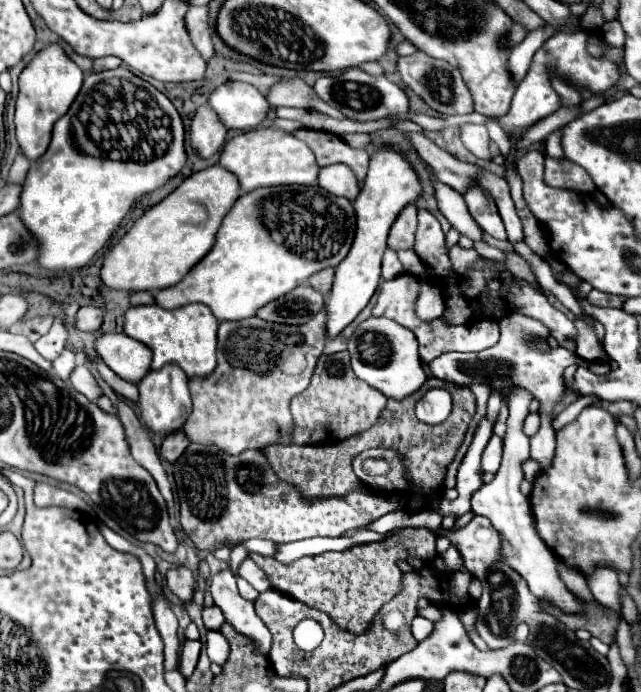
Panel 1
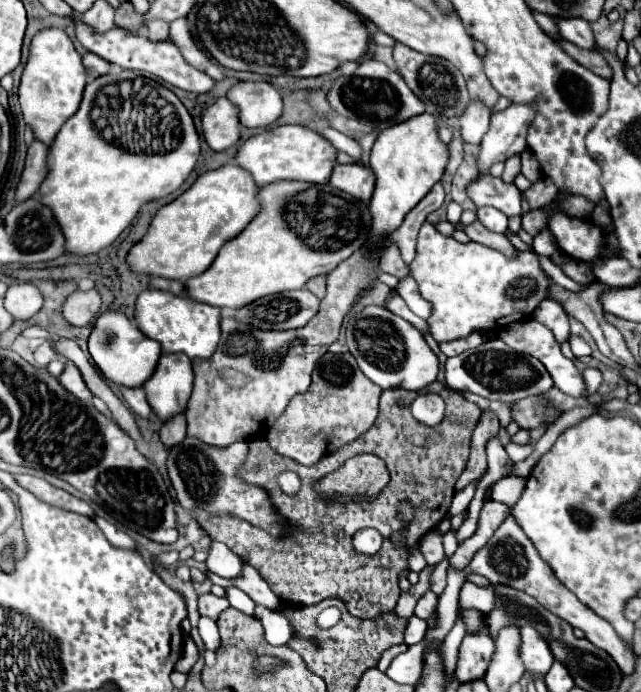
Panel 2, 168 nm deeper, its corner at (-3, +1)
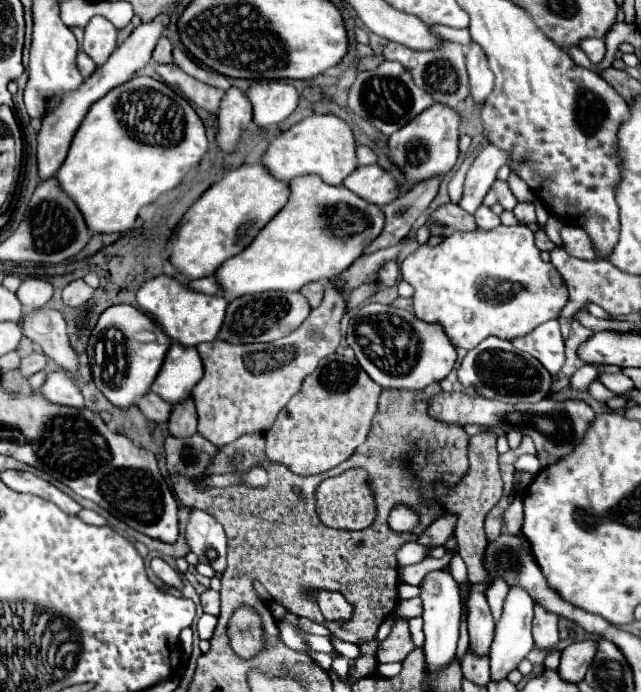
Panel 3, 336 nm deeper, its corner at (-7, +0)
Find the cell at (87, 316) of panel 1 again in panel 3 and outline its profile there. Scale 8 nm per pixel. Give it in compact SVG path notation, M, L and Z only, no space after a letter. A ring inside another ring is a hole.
M73 280L63 288L63 302L71 308L83 306L87 300L93 298L93 288L87 286L83 280Z

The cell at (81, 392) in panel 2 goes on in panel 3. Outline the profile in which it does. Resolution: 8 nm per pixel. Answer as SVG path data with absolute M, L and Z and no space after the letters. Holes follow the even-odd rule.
M53 372L47 374L43 386L39 388L39 394L59 406L73 406L73 408L83 408L83 396L75 382L65 374L65 372Z

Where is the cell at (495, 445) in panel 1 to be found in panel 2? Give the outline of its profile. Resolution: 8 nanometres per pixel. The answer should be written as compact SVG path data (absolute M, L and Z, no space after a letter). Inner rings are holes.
M473 481L471 485L467 485L465 489L461 489L461 491L455 493L453 505L451 505L451 509L449 509L449 515L457 515L457 513L461 513L461 511L467 509L467 505L471 503L471 499L473 499L473 495L475 495L475 491L477 491L477 485L479 485L479 481Z

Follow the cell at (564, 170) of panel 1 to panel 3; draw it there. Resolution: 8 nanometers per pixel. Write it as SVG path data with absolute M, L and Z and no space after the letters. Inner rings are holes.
M517 204L515 210L513 210L513 214L515 214L515 218L517 218L521 224L525 224L525 226L531 226L531 224L537 222L533 204Z

